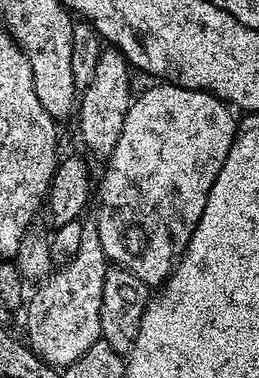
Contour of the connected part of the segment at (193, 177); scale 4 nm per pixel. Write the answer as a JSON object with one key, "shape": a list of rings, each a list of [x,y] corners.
{"shape":[[[157,82],[154,88],[149,88],[145,93],[138,95],[136,99],[134,99],[133,103],[130,104],[129,109],[127,110],[127,122],[123,122],[123,134],[119,134],[119,142],[115,145],[115,150],[111,154],[111,158],[107,162],[107,167],[105,173],[101,176],[101,184],[99,180],[99,187],[95,192],[95,200],[97,200],[101,205],[97,208],[97,213],[95,213],[95,219],[97,222],[97,229],[99,230],[99,242],[103,242],[103,250],[105,251],[105,256],[108,258],[110,262],[114,265],[120,266],[122,268],[126,268],[127,270],[131,270],[131,274],[135,274],[135,278],[139,278],[143,283],[148,284],[150,286],[160,286],[165,283],[166,280],[169,279],[169,275],[173,272],[173,266],[177,263],[178,260],[181,259],[182,252],[185,251],[186,246],[189,245],[189,239],[191,238],[191,234],[197,229],[197,223],[199,222],[199,218],[203,214],[203,206],[207,206],[207,194],[211,190],[211,186],[215,182],[215,178],[219,174],[219,170],[223,170],[223,162],[227,162],[227,154],[231,150],[231,146],[233,145],[233,140],[236,138],[237,133],[239,131],[239,124],[233,121],[233,115],[235,115],[234,109],[230,107],[230,105],[226,104],[224,100],[218,98],[218,96],[213,95],[211,92],[201,92],[197,88],[183,88],[180,83],[177,82]]]}

